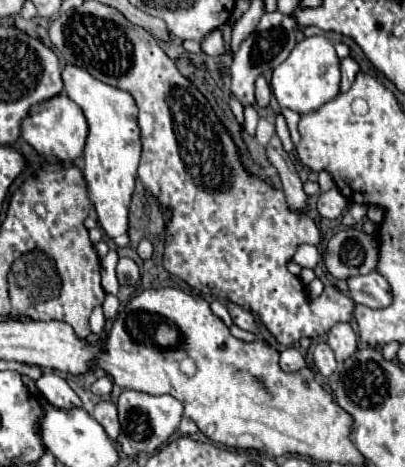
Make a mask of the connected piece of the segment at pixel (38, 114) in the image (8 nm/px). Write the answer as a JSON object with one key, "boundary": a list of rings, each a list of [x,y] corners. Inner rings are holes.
{"boundary":[[[61,92],[59,96],[53,96],[51,100],[45,100],[43,104],[35,104],[35,108],[27,112],[27,116],[21,120],[21,136],[39,154],[67,162],[83,154],[83,146],[87,138],[87,120],[83,116],[83,110]]]}

